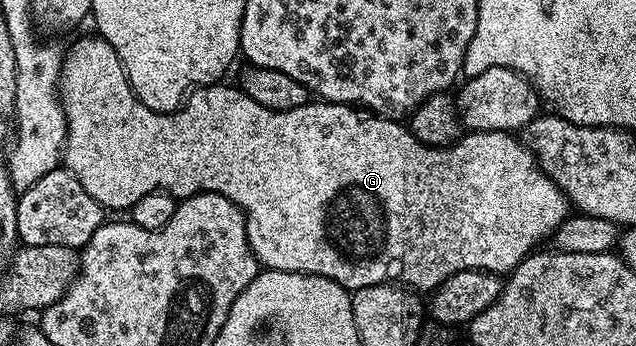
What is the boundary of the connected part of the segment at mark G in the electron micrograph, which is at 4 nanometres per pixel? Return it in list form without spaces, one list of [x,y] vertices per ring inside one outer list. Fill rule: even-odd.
[[[96,34],[81,36],[72,47],[68,47],[61,67],[61,105],[65,107],[67,122],[64,167],[73,172],[75,178],[79,178],[83,190],[87,190],[87,194],[91,194],[91,198],[95,198],[102,209],[132,209],[133,204],[143,198],[143,194],[152,192],[167,192],[178,198],[194,196],[200,192],[218,192],[235,202],[235,206],[239,206],[245,213],[247,240],[257,256],[258,265],[266,269],[331,278],[339,282],[339,286],[350,290],[384,284],[386,281],[400,281],[402,285],[413,290],[433,290],[447,278],[463,270],[476,268],[482,272],[508,274],[517,267],[519,261],[524,260],[540,245],[537,243],[544,236],[545,239],[552,237],[555,229],[571,216],[571,205],[565,193],[559,190],[559,186],[555,186],[555,182],[551,182],[549,175],[538,166],[533,151],[526,143],[521,141],[520,144],[516,135],[508,132],[469,132],[462,135],[450,148],[428,148],[409,133],[404,123],[378,116],[368,110],[358,111],[348,104],[328,102],[310,102],[295,106],[295,110],[267,110],[267,106],[259,106],[259,102],[242,92],[240,87],[228,88],[225,82],[207,84],[204,88],[190,91],[184,105],[175,112],[152,112],[147,106],[143,106],[143,102],[139,102],[139,98],[131,90],[125,65],[121,63],[119,54],[115,54],[113,47]]]

